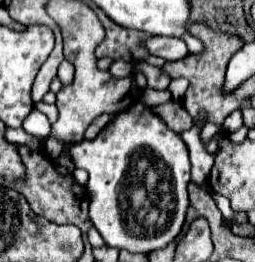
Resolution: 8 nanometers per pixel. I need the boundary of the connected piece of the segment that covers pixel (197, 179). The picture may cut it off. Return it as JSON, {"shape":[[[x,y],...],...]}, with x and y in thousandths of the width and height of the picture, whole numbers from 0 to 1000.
{"shape":[[[753,485],[745,500],[722,500],[706,515],[722,546],[737,553],[745,576],[745,615],[753,615],[753,698],[776,714],[808,721],[816,714],[816,660],[839,622],[839,592],[808,576],[808,553],[784,538],[784,492]]]}

